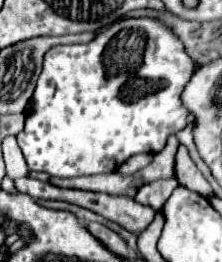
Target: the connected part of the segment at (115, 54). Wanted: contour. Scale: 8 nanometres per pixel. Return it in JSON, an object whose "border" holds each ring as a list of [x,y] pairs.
{"border":[[[121,18],[117,22],[113,22],[107,30],[103,30],[87,44],[69,44],[69,46],[55,46],[45,54],[45,62],[43,62],[43,72],[37,80],[37,88],[33,94],[35,100],[35,108],[33,112],[27,116],[25,120],[25,128],[17,134],[17,144],[25,156],[25,162],[31,170],[39,170],[39,172],[47,172],[51,176],[59,176],[59,178],[73,178],[73,176],[91,176],[91,174],[103,174],[103,172],[113,172],[115,168],[119,168],[127,158],[131,158],[133,154],[155,154],[163,148],[163,144],[167,142],[167,136],[171,132],[179,132],[179,128],[183,128],[183,124],[187,124],[187,116],[189,110],[183,106],[181,102],[181,92],[187,86],[187,82],[191,80],[193,72],[199,68],[197,62],[191,60],[191,56],[185,52],[183,42],[177,38],[177,34],[173,34],[171,28],[167,28],[161,20],[157,18]]]}

